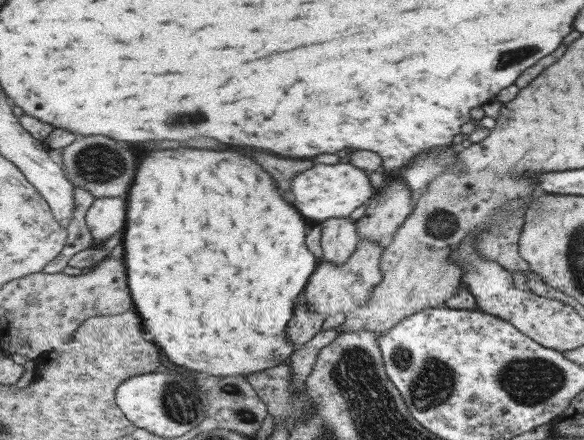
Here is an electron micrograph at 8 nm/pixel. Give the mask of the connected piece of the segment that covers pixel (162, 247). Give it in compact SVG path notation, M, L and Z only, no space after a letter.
M180 148L180 150L160 150L150 152L142 158L142 168L138 168L134 178L134 192L129 192L127 202L130 202L130 224L124 228L122 245L129 275L129 287L133 295L134 307L144 318L146 330L154 336L155 343L162 348L167 358L177 365L177 368L188 368L190 371L201 372L203 375L218 377L248 376L268 368L276 368L280 364L290 362L292 354L298 346L288 337L286 326L294 318L294 304L300 292L310 282L310 277L316 270L319 260L306 246L306 220L300 216L292 204L288 204L274 186L274 180L250 158L232 150L198 150L198 148Z

